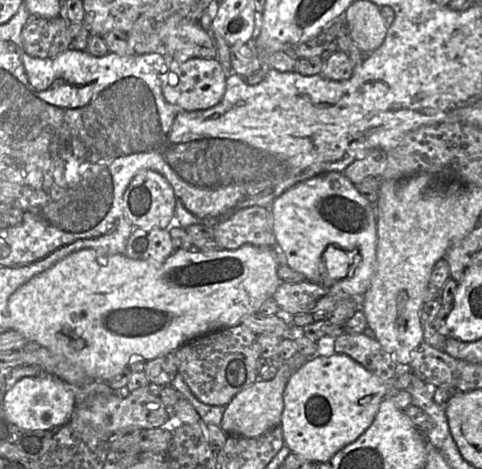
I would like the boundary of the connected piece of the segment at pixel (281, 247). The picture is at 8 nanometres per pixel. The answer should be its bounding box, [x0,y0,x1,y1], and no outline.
[271,172,377,296]

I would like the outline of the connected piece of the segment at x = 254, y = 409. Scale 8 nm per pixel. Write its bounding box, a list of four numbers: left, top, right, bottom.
[220,352,318,438]

